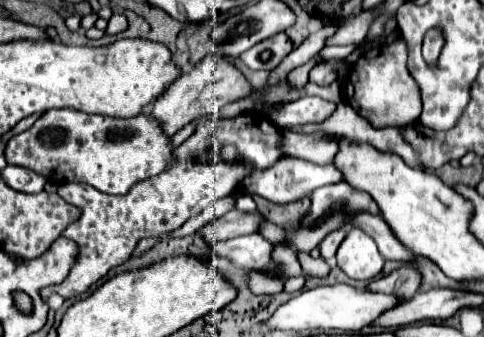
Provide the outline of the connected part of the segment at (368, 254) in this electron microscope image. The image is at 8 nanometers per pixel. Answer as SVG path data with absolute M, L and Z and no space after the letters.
M353 227L347 237L343 239L339 251L337 251L337 265L351 277L351 279L373 279L377 277L381 271L383 271L383 265L385 265L385 259L381 257L381 253L377 251L377 245L375 241L365 233L361 231L359 227Z

